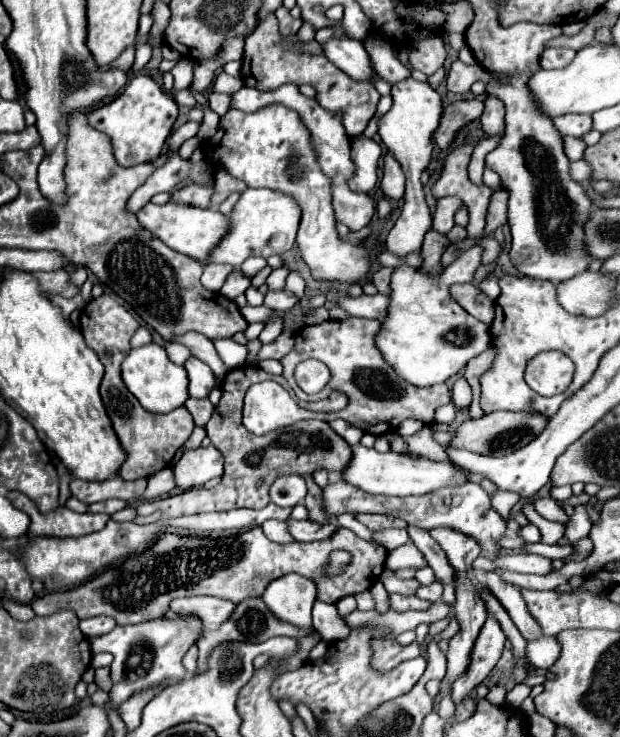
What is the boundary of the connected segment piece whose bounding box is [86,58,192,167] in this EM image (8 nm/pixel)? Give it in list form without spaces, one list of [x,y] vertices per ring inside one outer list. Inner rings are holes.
[[[182,58],[174,66],[174,88],[170,92],[164,92],[148,74],[136,74],[126,84],[122,94],[118,94],[112,102],[86,112],[86,120],[98,132],[102,132],[110,138],[114,158],[120,166],[131,167],[145,162],[153,162],[160,156],[166,136],[170,136],[172,124],[178,118],[176,92],[182,88],[190,88],[190,84],[192,84],[192,62]]]

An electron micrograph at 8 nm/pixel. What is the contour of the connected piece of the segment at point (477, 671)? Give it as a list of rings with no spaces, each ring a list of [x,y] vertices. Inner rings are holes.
[[[488,618],[478,634],[478,642],[474,642],[474,650],[470,654],[470,670],[458,678],[452,686],[452,700],[460,702],[464,700],[474,686],[478,686],[490,670],[496,666],[500,660],[500,654],[504,650],[506,636],[502,634],[498,622],[494,618]]]

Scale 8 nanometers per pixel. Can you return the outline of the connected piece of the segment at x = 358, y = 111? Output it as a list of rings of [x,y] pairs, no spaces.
[[[270,14],[268,18],[264,18],[258,26],[258,30],[254,30],[250,34],[250,38],[246,38],[246,48],[244,48],[244,72],[242,72],[242,80],[246,86],[258,88],[258,90],[274,90],[280,88],[286,82],[292,84],[312,84],[318,94],[316,100],[322,108],[326,110],[342,110],[342,122],[346,128],[348,136],[358,136],[364,132],[368,120],[376,114],[376,104],[380,100],[380,94],[374,90],[374,86],[370,82],[354,82],[352,78],[348,78],[342,70],[338,70],[328,58],[324,56],[304,56],[304,54],[294,54],[284,50],[278,42],[280,40],[290,40],[290,42],[298,42],[296,36],[292,38],[282,38],[278,32],[278,20],[274,14]]]

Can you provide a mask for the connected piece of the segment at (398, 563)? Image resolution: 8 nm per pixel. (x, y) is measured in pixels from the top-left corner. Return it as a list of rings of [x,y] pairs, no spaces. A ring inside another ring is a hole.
[[[412,542],[388,552],[386,556],[386,568],[390,570],[402,570],[402,568],[418,570],[418,568],[424,568],[426,564],[428,562],[422,560],[422,552]]]

